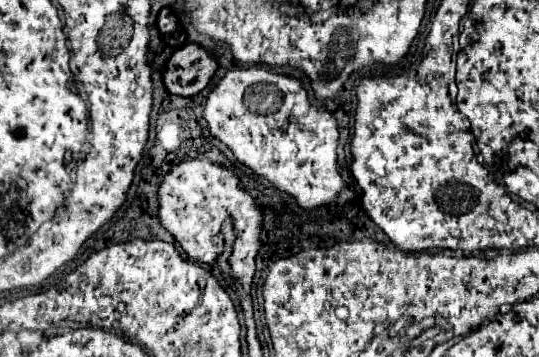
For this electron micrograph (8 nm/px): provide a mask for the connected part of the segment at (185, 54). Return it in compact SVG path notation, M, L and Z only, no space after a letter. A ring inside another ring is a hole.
M184 44L166 60L162 84L166 92L176 96L194 96L204 90L214 76L218 62L198 44Z

